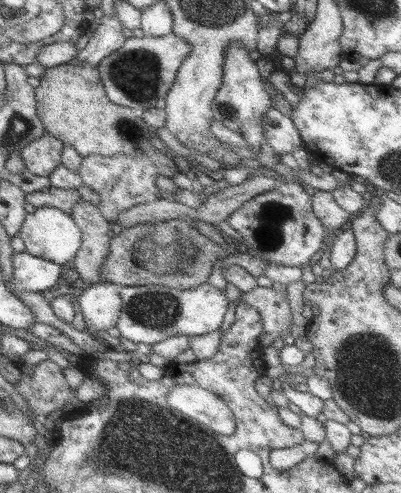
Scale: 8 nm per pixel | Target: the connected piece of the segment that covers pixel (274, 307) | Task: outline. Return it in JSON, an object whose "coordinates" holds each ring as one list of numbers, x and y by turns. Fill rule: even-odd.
{"coordinates":[[256,287,246,293,241,293,241,302,254,308,260,315,263,331,269,337,289,333,293,318,290,301,285,295,281,295,272,287]]}

